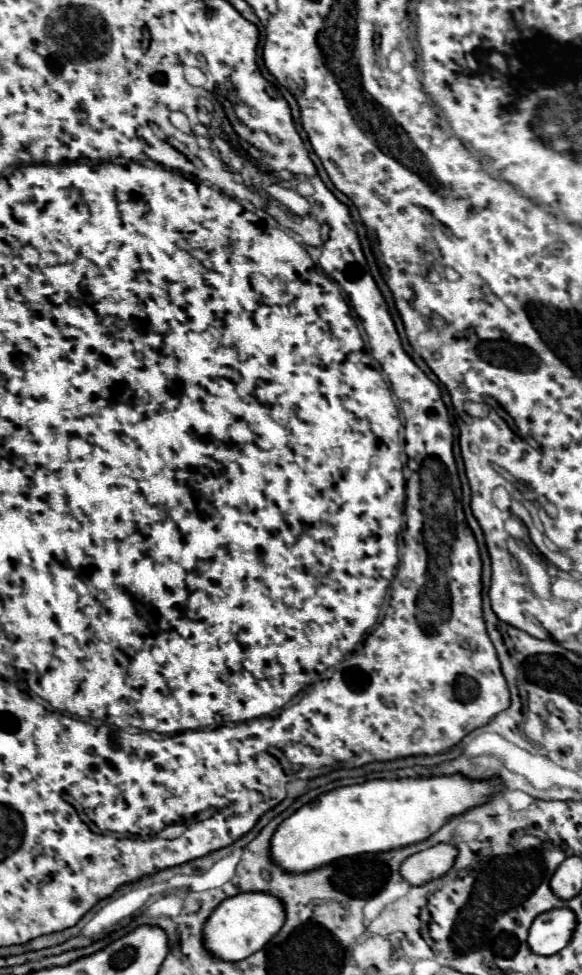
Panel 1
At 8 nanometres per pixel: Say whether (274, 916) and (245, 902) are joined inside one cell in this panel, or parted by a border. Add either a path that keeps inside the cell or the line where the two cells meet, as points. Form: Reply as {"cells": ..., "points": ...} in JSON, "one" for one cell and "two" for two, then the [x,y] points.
{"cells":"one","points":[[264,909]]}

